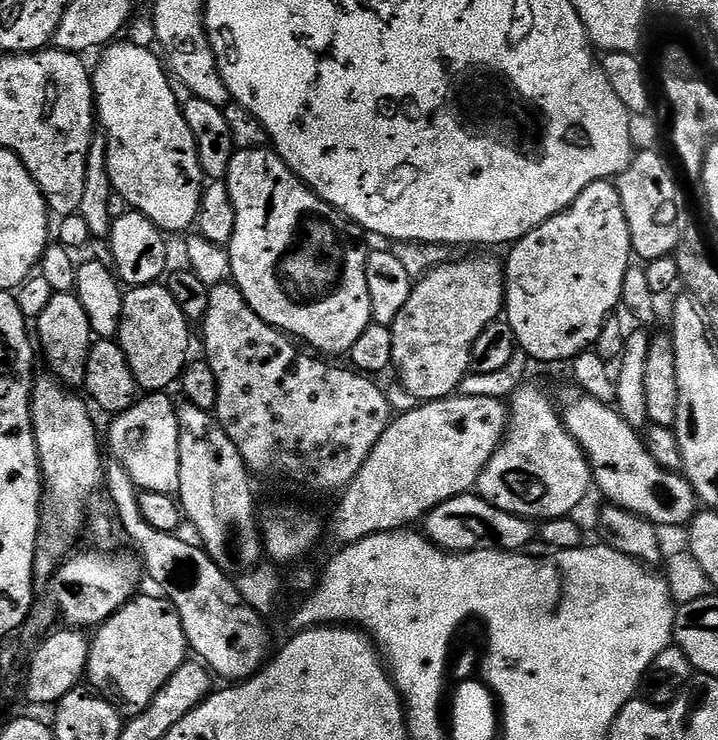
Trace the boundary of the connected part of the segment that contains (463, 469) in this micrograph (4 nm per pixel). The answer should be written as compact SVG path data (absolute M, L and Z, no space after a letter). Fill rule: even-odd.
M453 394L440 400L417 403L389 423L370 450L362 470L348 483L339 497L340 505L332 516L332 536L337 545L353 544L379 532L398 532L423 521L430 510L455 496L471 493L479 485L480 475L508 430L509 418L505 401L492 396Z

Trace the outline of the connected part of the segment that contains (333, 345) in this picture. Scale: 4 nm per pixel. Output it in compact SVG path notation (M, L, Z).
M267 147L242 148L235 152L230 158L230 170L226 177L226 183L230 190L230 198L234 202L236 221L234 222L234 238L226 246L226 251L232 263L232 280L240 293L246 298L250 307L261 316L268 324L297 341L305 340L312 348L325 352L328 356L340 356L351 353L354 342L358 342L362 330L373 323L372 307L370 306L370 290L366 290L366 262L368 261L369 249L364 248L365 237L357 225L349 222L336 209L331 208L321 196L317 196L312 189L307 188L304 183L289 168L286 162L275 151Z

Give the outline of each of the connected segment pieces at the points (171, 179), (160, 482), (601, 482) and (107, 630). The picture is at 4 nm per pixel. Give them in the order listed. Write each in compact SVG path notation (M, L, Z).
M113 42L99 53L100 61L97 62L96 68L94 64L92 72L96 116L108 143L108 173L112 191L117 192L128 203L129 209L150 218L150 222L154 222L154 226L161 232L187 233L195 225L206 177L198 162L194 134L190 134L190 126L186 126L181 97L176 97L177 89L161 57L155 51L152 53L140 44L120 43Z
M167 391L162 392L149 392L147 394L141 395L137 399L136 403L131 404L128 409L124 412L115 413L111 417L112 425L108 428L108 440L106 436L106 448L108 448L112 453L110 453L111 459L118 461L120 465L126 470L126 474L130 476L133 482L135 482L137 489L140 492L166 492L169 494L175 493L180 486L180 479L178 478L178 420L176 418L177 405L172 404L172 400L168 397L169 393Z
M583 394L577 397L562 408L564 428L587 455L595 487L604 491L603 499L646 518L661 529L687 525L698 511L696 491L687 479L680 472L662 470L650 458L641 433L630 427L612 404L603 404Z
M133 596L106 622L96 625L90 636L87 687L113 704L124 718L146 710L170 674L174 674L174 670L178 670L190 656L188 639L176 609L167 599L156 596Z

